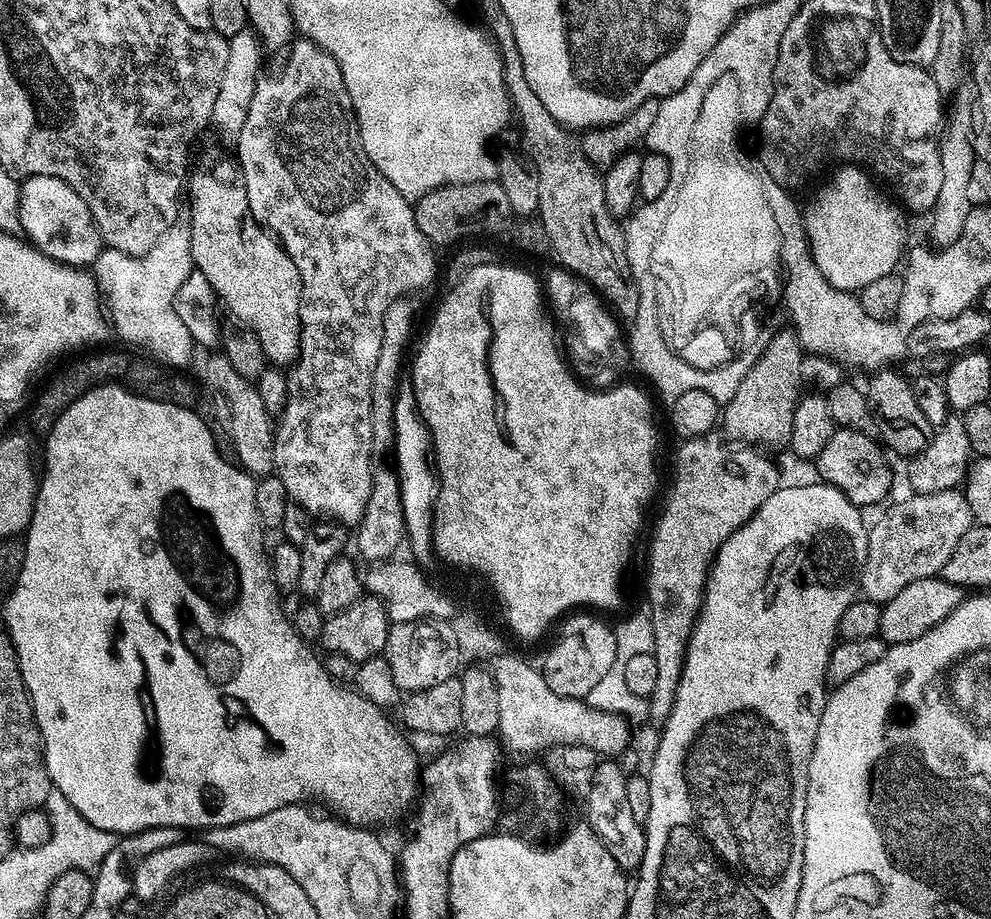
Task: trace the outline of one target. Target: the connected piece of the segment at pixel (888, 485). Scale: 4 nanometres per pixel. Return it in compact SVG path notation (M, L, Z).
M837 427L830 442L814 457L814 465L823 483L832 485L857 508L867 510L871 504L883 505L892 488L892 468L883 451L885 449L873 437L848 427Z

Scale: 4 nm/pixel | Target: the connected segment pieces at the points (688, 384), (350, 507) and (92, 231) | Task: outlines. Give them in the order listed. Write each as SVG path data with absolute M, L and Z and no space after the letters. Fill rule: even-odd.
M637 314L631 320L629 328L632 329L627 329L626 341L631 363L634 368L636 364L637 370L660 391L660 396L664 402L671 402L674 398L678 398L678 394L682 394L686 390L706 390L706 394L712 395L714 402L721 405L730 398L734 398L734 394L744 377L744 372L740 370L732 372L733 365L731 363L725 362L720 367L714 368L692 366L680 357L679 351L673 351L668 342L652 340L652 324L646 324L644 314Z
M293 39L283 53L284 61L280 68L273 72L261 71L256 77L254 98L250 98L250 106L246 110L246 123L234 137L236 144L235 159L240 165L240 173L244 175L246 198L250 206L250 214L258 223L264 225L281 246L290 254L294 266L298 266L298 274L302 278L302 298L300 299L300 354L291 365L292 373L288 376L288 401L284 404L284 413L275 421L274 431L274 474L282 478L282 486L286 486L291 503L300 504L313 517L335 520L345 526L359 525L366 504L370 502L370 482L372 481L372 435L370 434L370 386L374 366L378 363L378 354L382 351L382 326L386 318L386 310L398 299L411 297L411 292L424 288L436 276L437 249L418 230L416 209L391 182L370 162L366 150L360 141L360 131L356 115L350 102L350 94L346 90L346 82L342 78L342 70L338 62L326 50L322 50L314 40Z
M30 176L20 184L19 231L33 248L60 264L70 264L74 268L95 265L102 251L100 232L86 202L82 202L82 198L78 198L62 178Z

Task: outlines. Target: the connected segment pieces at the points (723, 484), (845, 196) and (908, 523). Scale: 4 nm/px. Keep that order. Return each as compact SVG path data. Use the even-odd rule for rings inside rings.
M709 434L695 436L683 441L676 452L676 473L673 474L672 489L668 492L668 501L664 504L664 513L656 524L656 533L652 536L652 545L648 548L648 601L646 607L652 615L654 646L652 657L658 662L658 678L654 690L647 701L649 717L663 722L674 706L678 682L684 665L684 655L688 649L688 639L692 627L696 625L696 616L700 613L700 604L704 600L704 583L708 581L708 569L716 558L716 551L727 542L746 523L754 513L782 486L780 472L776 464L767 456L767 451L756 446L739 442L729 442L723 435Z
M840 166L837 169L813 194L812 201L803 205L804 226L822 278L826 278L834 290L858 294L870 286L870 282L897 271L896 263L904 252L904 239L908 236L904 229L905 213L895 199L880 196L881 189L863 168Z
M959 487L938 490L937 493L908 494L905 500L897 502L893 508L885 507L876 521L871 521L866 532L866 547L858 573L858 588L862 591L863 599L872 600L883 606L898 590L910 586L910 582L918 582L918 578L939 576L942 566L946 566L950 554L962 542L962 538L974 527L970 502L964 497Z

